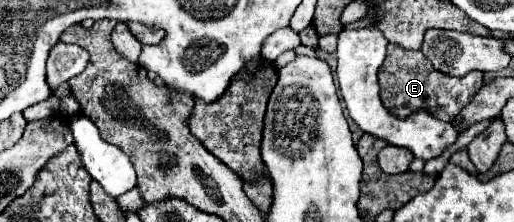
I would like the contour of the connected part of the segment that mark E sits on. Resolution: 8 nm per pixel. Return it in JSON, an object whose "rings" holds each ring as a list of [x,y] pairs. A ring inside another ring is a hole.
{"rings":[[[392,43],[388,45],[386,59],[378,71],[378,81],[380,81],[380,99],[384,107],[392,111],[392,115],[404,119],[418,109],[426,109],[442,121],[452,121],[472,101],[476,91],[480,91],[484,85],[484,77],[480,71],[472,71],[462,79],[450,77],[436,71],[422,55],[422,51],[406,51]]]}

